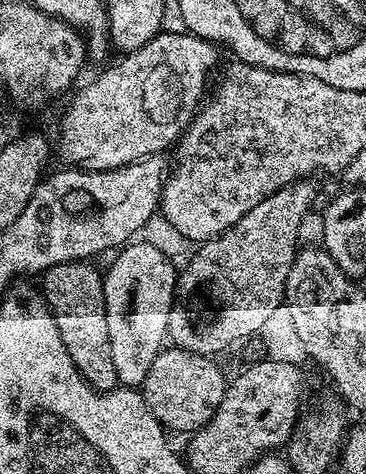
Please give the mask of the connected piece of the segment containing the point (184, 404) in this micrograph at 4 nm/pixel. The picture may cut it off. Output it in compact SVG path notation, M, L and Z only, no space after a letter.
M170 345L162 348L155 356L151 368L145 370L145 381L139 387L139 393L145 397L147 408L161 421L166 431L178 430L184 436L192 435L195 430L202 430L215 416L227 385L227 377L216 366L212 357L192 354Z

